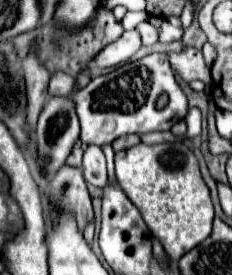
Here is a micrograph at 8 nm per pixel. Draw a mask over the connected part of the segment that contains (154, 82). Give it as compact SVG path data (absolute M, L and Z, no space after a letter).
M149 54L137 62L123 64L107 76L93 78L79 92L69 96L81 124L81 144L111 144L115 138L127 134L143 134L157 130L171 130L171 126L185 118L189 104L179 88L175 74L165 54Z

